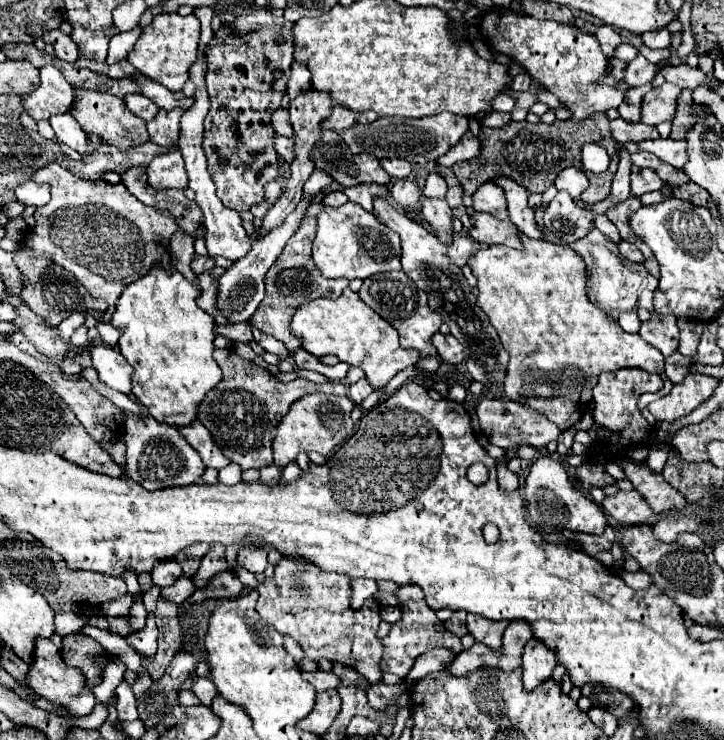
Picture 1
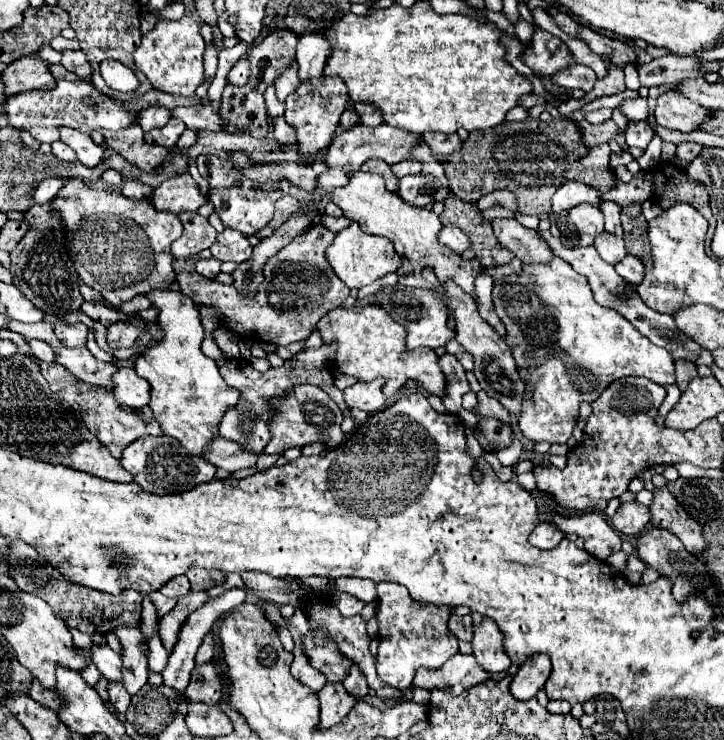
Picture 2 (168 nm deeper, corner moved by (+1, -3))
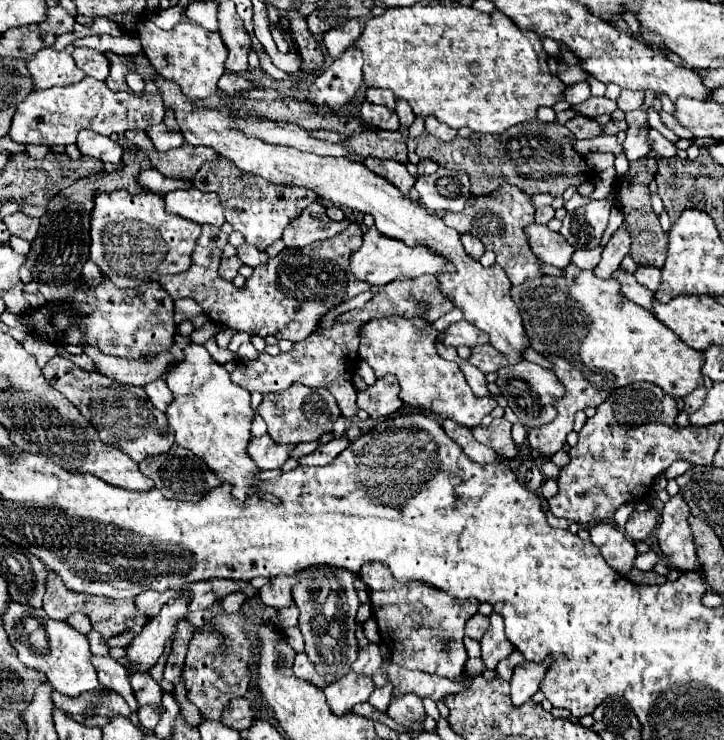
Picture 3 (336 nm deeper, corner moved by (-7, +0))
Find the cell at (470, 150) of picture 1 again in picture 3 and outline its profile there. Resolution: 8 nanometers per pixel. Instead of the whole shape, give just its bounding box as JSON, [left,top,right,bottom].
[426,116,458,142]

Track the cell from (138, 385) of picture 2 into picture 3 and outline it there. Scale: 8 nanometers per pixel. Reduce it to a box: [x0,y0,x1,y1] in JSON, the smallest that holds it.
[144,378,172,412]

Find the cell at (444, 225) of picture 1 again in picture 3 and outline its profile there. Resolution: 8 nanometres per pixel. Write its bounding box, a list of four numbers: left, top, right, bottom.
[460,234,484,258]

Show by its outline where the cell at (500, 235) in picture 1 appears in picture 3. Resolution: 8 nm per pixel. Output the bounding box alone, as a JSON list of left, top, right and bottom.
[524,224,574,268]

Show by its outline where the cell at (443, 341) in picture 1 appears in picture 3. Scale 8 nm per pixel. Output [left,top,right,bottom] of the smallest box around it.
[468,344,508,374]

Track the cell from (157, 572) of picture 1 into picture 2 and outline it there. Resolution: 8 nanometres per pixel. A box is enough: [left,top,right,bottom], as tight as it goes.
[160,575,190,599]

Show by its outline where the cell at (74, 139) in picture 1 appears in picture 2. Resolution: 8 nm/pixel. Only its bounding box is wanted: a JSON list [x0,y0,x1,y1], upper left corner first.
[60,127,104,167]

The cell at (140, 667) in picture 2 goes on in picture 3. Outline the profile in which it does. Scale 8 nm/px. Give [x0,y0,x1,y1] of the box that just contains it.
[130,672,162,706]

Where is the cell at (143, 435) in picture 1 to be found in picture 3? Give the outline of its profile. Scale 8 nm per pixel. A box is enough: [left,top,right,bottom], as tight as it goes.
[138,446,222,500]

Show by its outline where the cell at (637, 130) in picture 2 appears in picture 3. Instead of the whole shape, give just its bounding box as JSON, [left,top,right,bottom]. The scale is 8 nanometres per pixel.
[648,128,676,158]

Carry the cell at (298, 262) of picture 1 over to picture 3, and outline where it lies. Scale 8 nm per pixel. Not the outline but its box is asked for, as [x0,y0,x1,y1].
[158,224,370,342]

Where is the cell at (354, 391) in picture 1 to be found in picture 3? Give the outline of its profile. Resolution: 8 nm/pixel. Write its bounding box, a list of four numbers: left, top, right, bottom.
[356,374,402,418]

